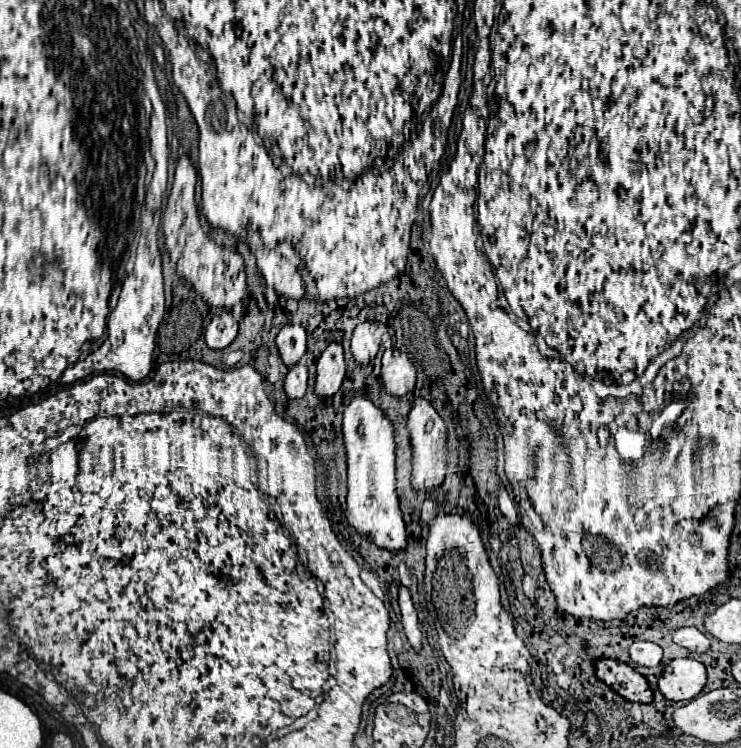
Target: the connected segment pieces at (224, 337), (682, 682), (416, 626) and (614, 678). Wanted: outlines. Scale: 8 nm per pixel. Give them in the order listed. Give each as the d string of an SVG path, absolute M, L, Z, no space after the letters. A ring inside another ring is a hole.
M224 311L210 321L204 335L206 335L206 345L210 349L224 349L238 335L238 321L232 317L230 311Z
M672 659L658 679L660 693L668 701L690 701L706 685L706 669L696 659Z
M400 587L400 621L404 625L404 633L410 641L410 645L418 651L422 647L422 632L421 625L418 620L417 611L412 605L412 599L410 599L410 593Z
M596 659L594 669L596 677L626 701L636 701L636 703L652 701L652 691L646 679L630 665L616 659Z

